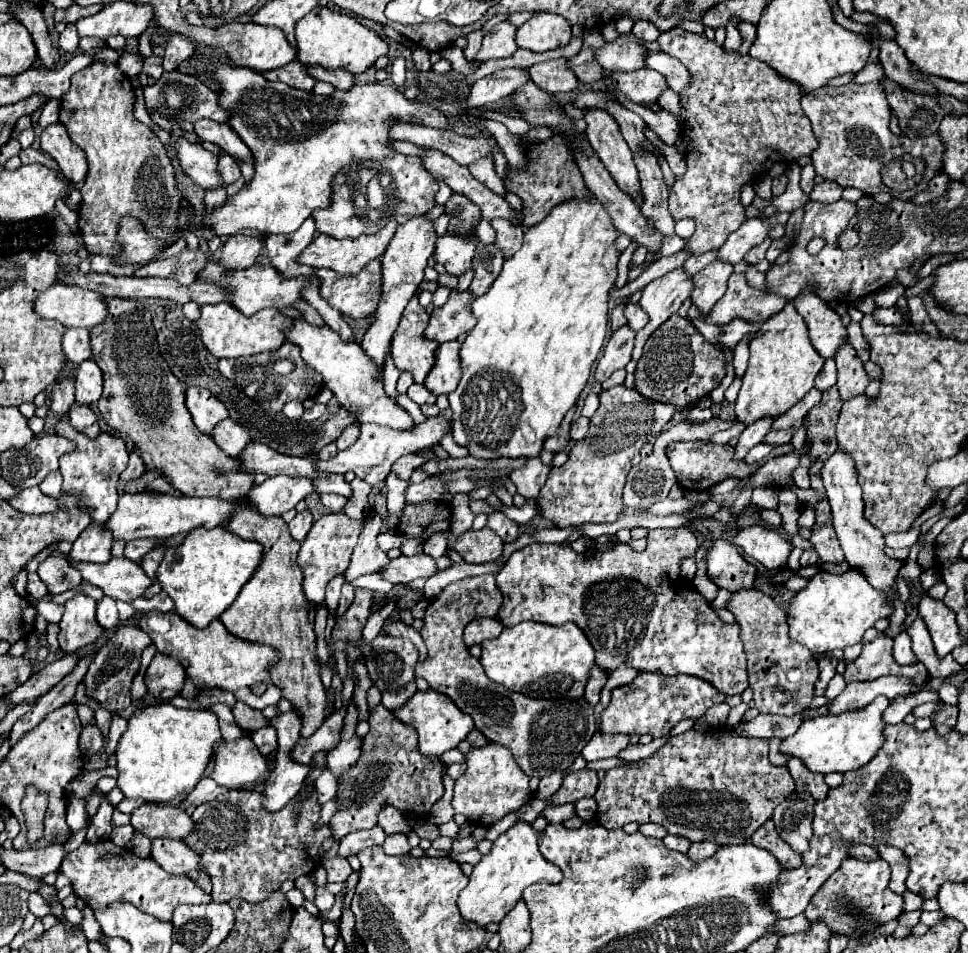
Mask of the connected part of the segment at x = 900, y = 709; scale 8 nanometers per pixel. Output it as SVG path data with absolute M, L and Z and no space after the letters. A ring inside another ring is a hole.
M920 691L906 697L896 698L885 710L883 719L886 724L898 724L903 722L908 713L916 706L924 703L933 702L939 699L939 694L935 691Z

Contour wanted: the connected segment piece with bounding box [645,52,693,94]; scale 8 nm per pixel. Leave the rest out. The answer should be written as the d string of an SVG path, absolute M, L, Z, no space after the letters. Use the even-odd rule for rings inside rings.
M649 52L645 64L647 64L647 68L653 68L653 70L665 74L671 90L677 94L681 94L681 90L689 88L689 80L693 80L693 74L677 58L669 56L665 52Z

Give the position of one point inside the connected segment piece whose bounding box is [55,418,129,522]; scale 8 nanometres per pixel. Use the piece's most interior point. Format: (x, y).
(91, 472)

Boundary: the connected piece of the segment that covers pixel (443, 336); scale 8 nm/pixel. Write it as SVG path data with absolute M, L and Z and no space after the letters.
M453 288L447 304L433 310L425 336L443 344L457 340L457 336L463 332L469 332L477 322L477 318L471 314L471 302L473 302L471 290L459 292Z

